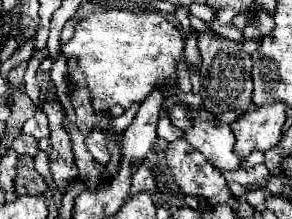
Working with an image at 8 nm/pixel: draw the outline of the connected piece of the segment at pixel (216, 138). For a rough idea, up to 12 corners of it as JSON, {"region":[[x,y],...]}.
{"region":[[197,112],[185,140],[219,170],[237,170],[231,126]]}

